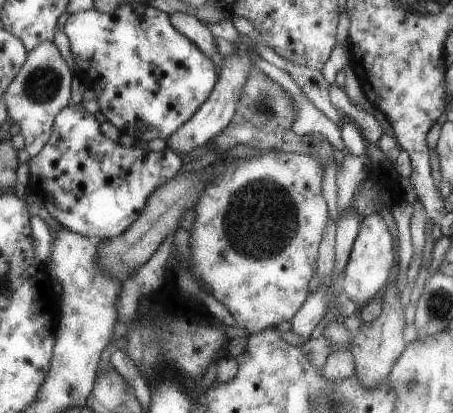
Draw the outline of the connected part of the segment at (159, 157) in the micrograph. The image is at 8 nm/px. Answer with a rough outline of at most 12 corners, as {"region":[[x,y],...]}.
{"region":[[83,105],[29,159],[65,229],[104,241],[177,176],[173,148],[109,139]]}

